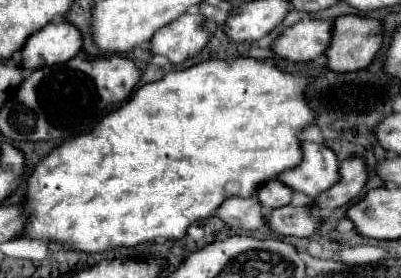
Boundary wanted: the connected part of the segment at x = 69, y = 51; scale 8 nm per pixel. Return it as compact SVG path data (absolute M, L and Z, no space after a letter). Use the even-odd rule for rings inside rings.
M49 23L35 35L27 39L27 43L19 51L19 67L23 71L37 71L43 67L51 67L57 63L65 63L73 59L81 51L81 33L65 23Z

